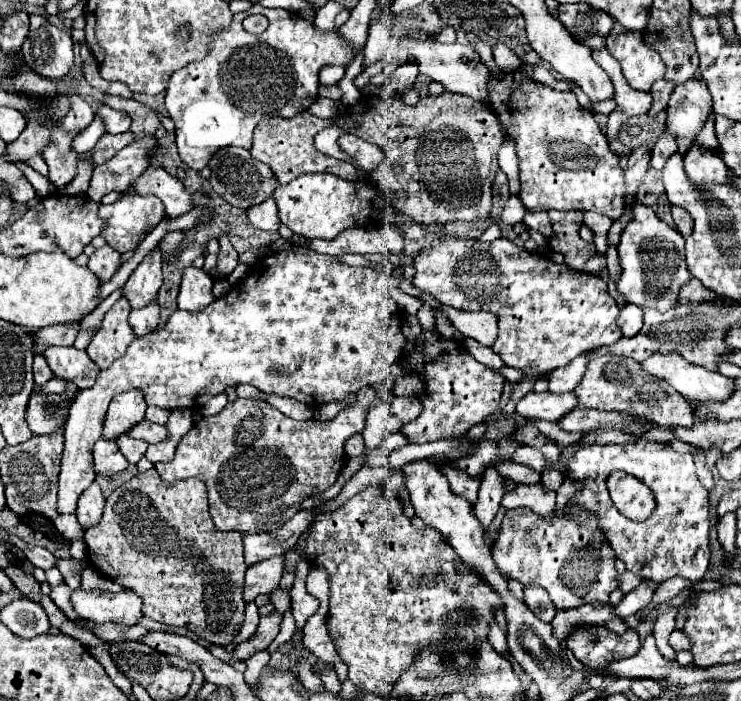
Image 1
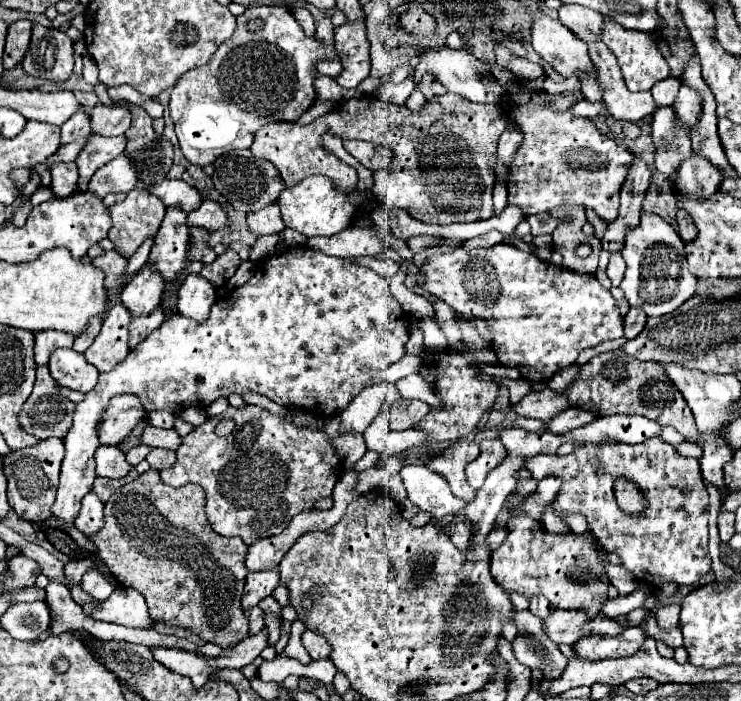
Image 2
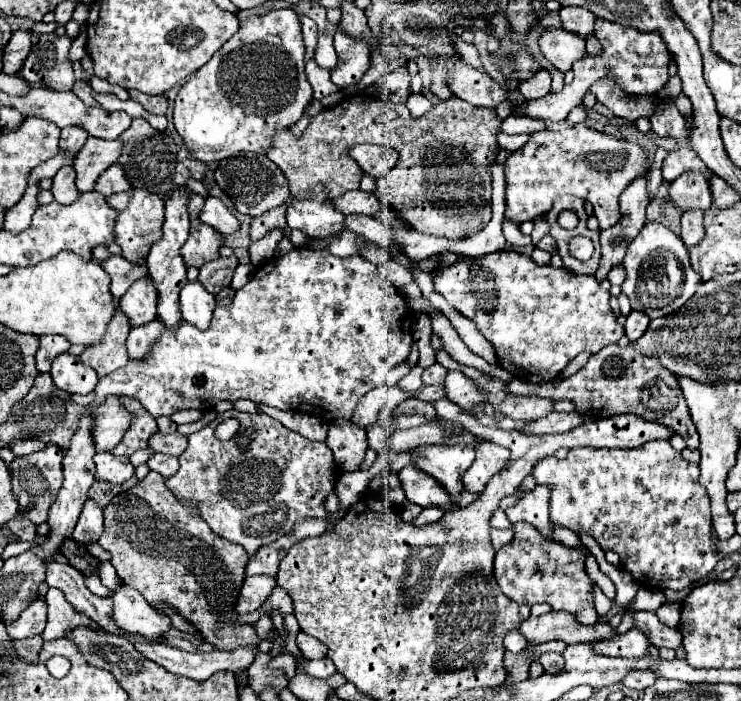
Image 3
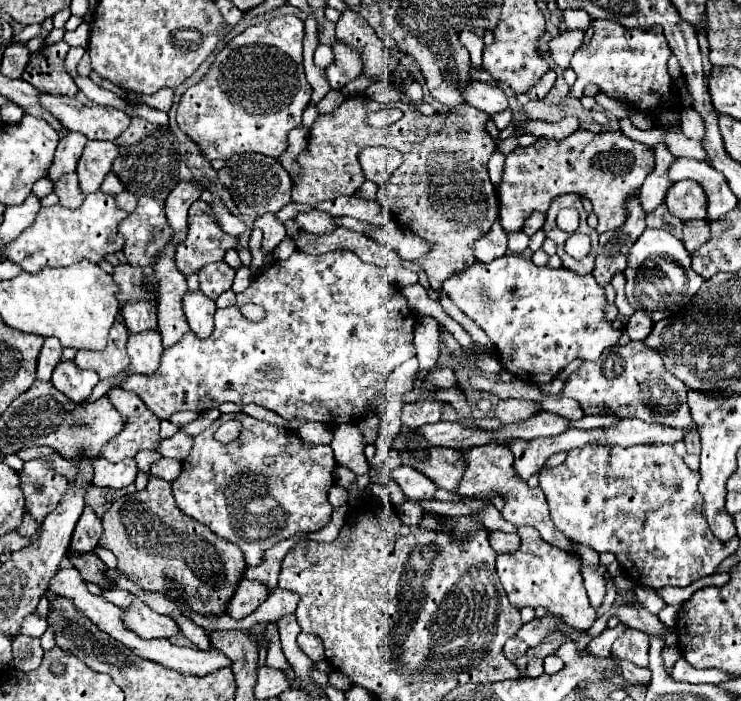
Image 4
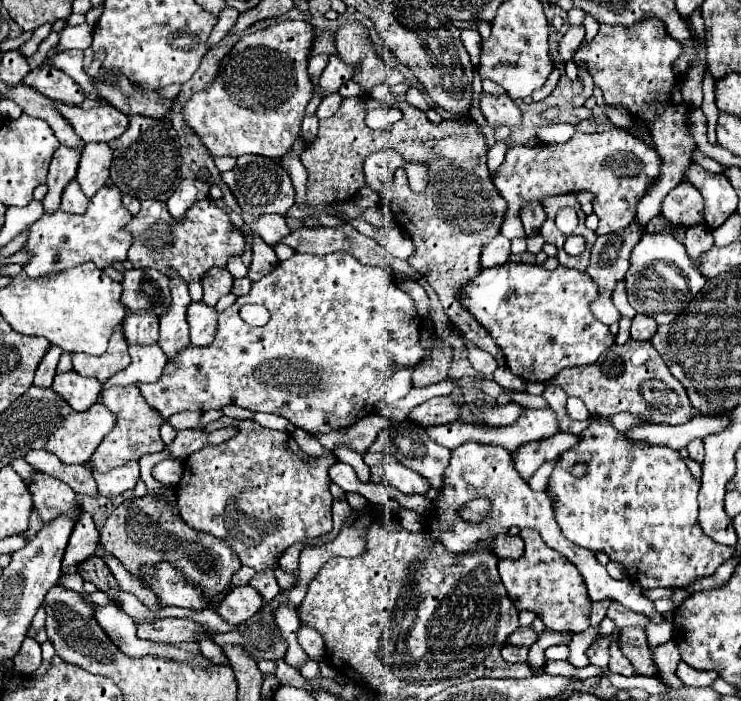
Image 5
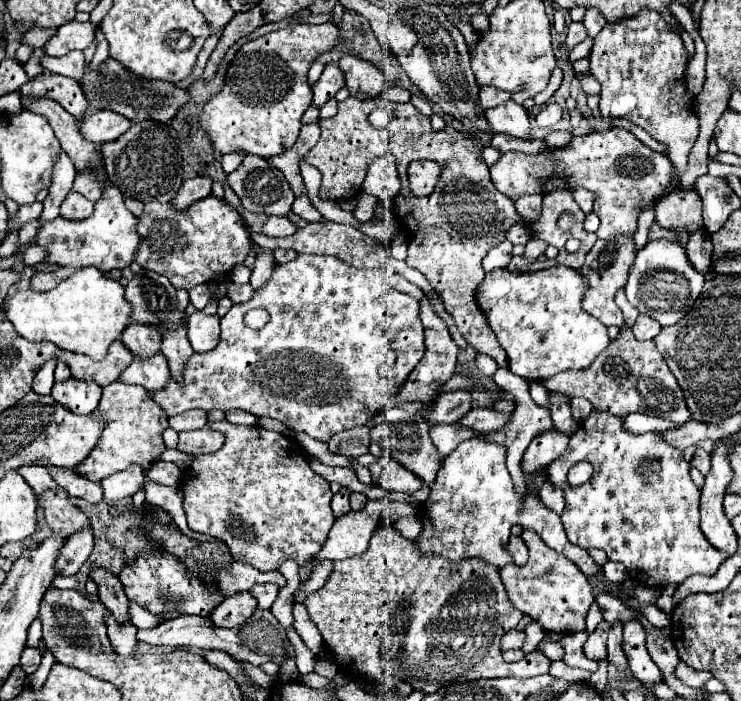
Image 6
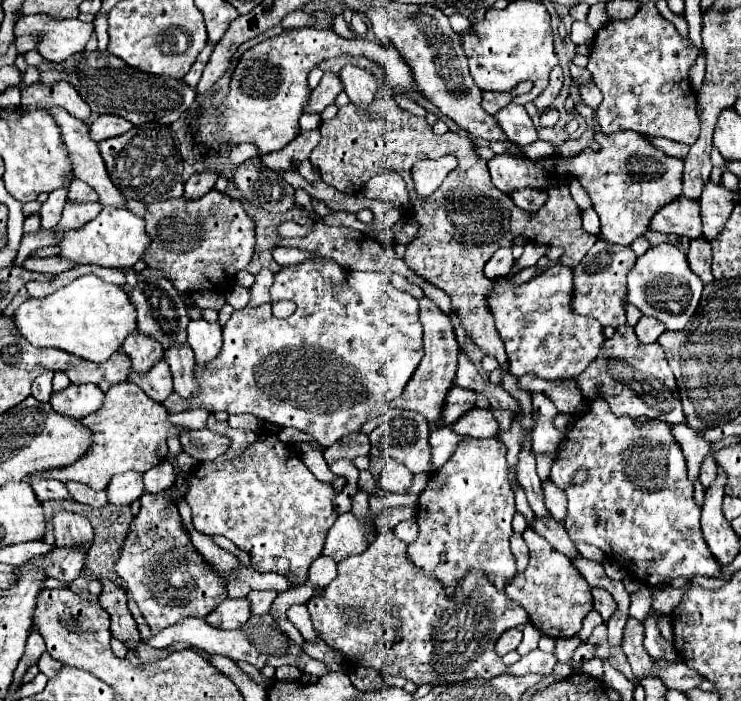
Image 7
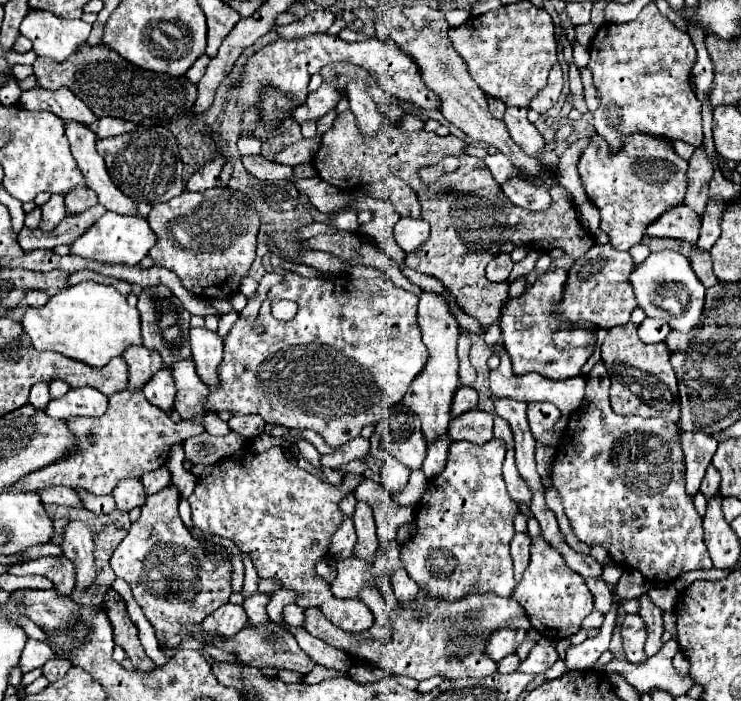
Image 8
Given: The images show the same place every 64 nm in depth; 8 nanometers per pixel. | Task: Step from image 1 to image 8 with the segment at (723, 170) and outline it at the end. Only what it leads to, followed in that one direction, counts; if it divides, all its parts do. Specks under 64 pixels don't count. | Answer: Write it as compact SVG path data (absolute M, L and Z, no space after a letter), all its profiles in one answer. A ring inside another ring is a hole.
M678 204L672 210L664 212L660 218L656 218L646 228L646 236L680 238L690 244L696 244L700 236L700 216L686 204Z

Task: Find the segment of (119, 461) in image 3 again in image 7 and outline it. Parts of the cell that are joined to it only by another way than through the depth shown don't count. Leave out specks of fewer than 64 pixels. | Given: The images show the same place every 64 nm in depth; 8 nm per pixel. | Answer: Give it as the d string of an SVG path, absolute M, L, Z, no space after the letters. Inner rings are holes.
M136 470L116 474L106 486L106 494L108 494L108 502L112 504L132 504L144 494L142 474Z

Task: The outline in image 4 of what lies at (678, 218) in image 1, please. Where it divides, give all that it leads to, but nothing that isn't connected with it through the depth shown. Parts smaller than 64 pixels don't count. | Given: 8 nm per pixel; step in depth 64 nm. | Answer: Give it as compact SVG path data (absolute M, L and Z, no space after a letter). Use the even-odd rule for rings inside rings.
M686 220L684 222L684 246L688 252L694 252L700 244L704 244L710 236L706 220Z

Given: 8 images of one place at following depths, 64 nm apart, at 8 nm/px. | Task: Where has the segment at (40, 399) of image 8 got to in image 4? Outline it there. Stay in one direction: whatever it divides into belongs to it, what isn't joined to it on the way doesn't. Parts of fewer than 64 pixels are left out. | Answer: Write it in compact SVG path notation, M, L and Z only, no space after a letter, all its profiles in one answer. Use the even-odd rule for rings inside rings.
M44 338L44 346L42 346L40 356L38 356L38 372L36 372L36 378L50 380L52 368L60 362L62 350L64 350L64 346L60 344L60 340L56 340L56 338Z

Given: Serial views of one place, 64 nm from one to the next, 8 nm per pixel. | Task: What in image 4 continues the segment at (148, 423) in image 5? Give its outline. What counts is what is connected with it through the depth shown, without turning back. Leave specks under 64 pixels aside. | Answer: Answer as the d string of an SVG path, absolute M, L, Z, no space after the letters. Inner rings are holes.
M112 390L108 396L124 418L124 430L112 440L112 444L108 444L108 448L104 448L104 452L100 452L100 456L120 462L124 458L134 458L138 450L154 450L160 442L160 420L148 412L146 404L134 392Z

